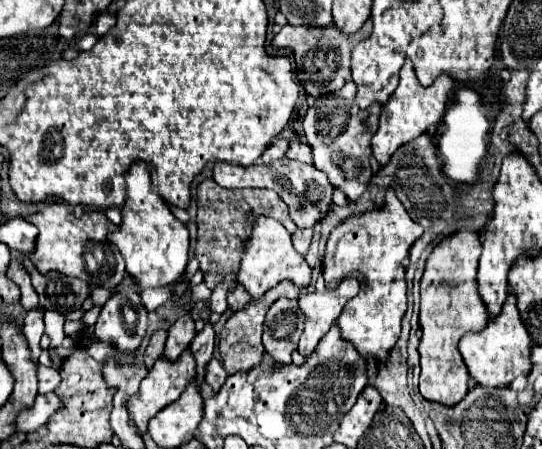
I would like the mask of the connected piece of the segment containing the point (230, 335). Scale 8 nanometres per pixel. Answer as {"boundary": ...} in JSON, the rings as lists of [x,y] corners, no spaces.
{"boundary":[[[284,281],[280,283],[278,287],[266,291],[266,295],[262,295],[260,299],[256,301],[250,301],[246,303],[244,309],[232,313],[226,321],[226,325],[222,327],[220,331],[220,341],[218,341],[218,347],[220,347],[220,355],[222,355],[222,363],[226,367],[228,373],[238,373],[238,371],[250,371],[252,367],[256,367],[256,363],[260,363],[262,355],[264,355],[264,345],[260,341],[260,335],[262,335],[262,325],[264,325],[264,317],[266,317],[266,311],[270,309],[270,305],[280,299],[280,297],[290,297],[290,299],[298,299],[302,293],[300,287],[296,287],[294,283],[290,281]]]}

